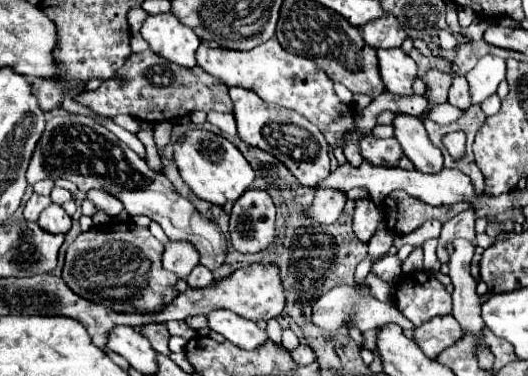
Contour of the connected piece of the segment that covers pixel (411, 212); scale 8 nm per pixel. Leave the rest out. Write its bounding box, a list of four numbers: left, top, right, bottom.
[384,191,468,233]

